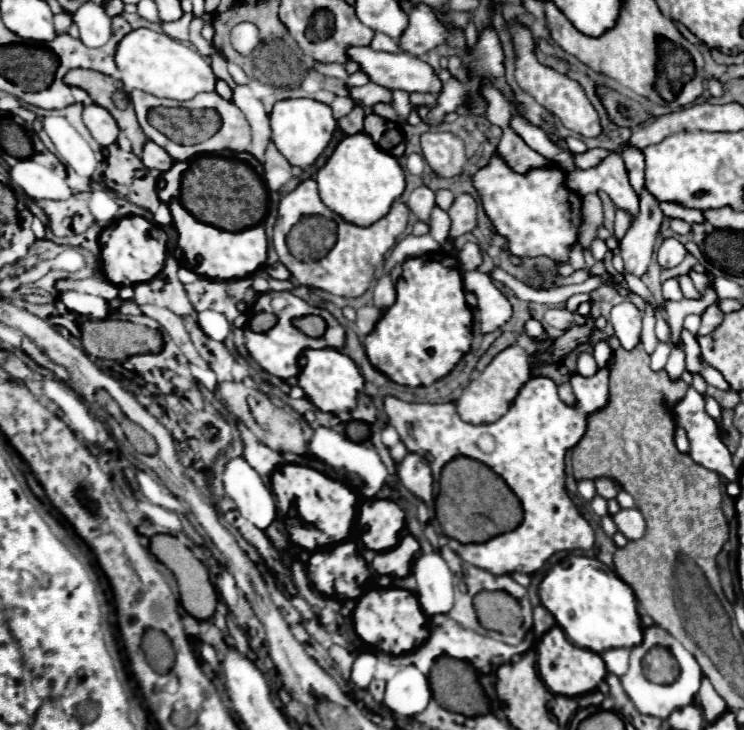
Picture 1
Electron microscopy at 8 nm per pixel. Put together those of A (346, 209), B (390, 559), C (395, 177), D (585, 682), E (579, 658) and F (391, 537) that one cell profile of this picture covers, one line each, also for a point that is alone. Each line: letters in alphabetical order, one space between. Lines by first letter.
A C
B
D E
F

